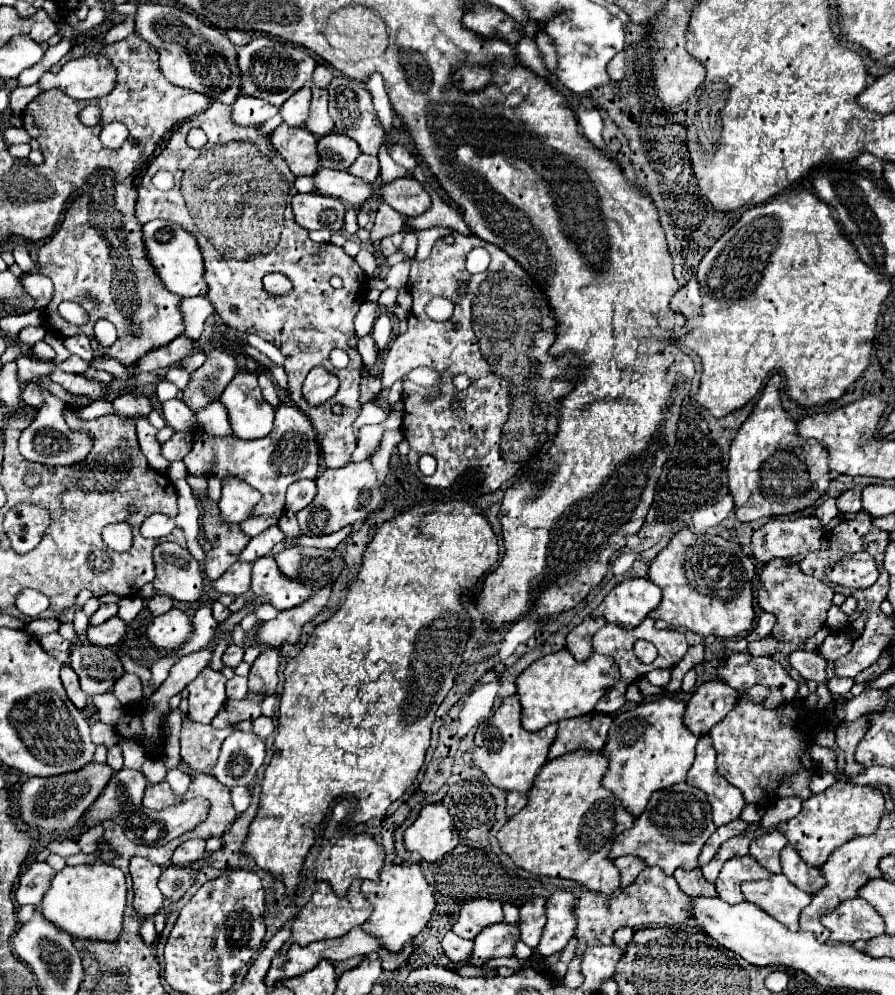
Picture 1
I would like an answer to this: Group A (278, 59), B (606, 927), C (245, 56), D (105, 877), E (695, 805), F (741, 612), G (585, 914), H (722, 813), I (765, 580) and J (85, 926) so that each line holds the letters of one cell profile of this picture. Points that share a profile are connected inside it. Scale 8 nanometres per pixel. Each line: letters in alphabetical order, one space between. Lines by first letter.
A C
B G
D J
E
F
H
I

